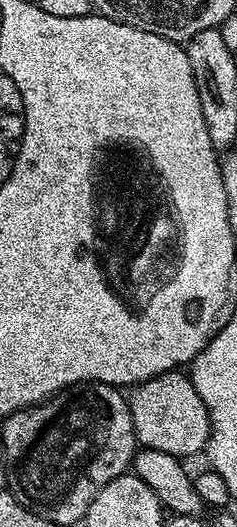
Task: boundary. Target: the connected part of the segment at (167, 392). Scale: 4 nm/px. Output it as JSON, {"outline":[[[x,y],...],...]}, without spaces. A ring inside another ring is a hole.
{"outline":[[[184,370],[164,371],[154,379],[136,384],[128,401],[135,437],[141,447],[159,449],[159,453],[171,453],[178,457],[197,455],[200,451],[202,454],[208,448],[207,405],[203,405],[203,397],[195,393],[193,380]]]}

